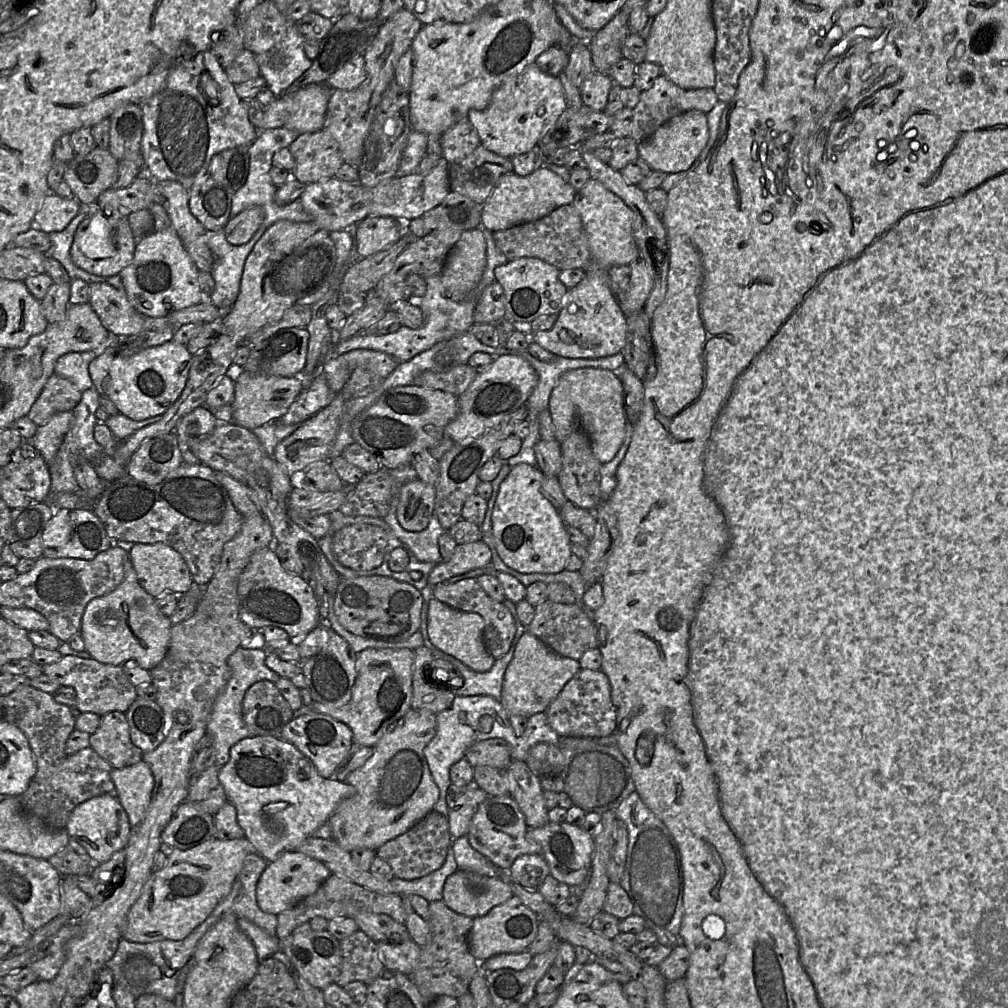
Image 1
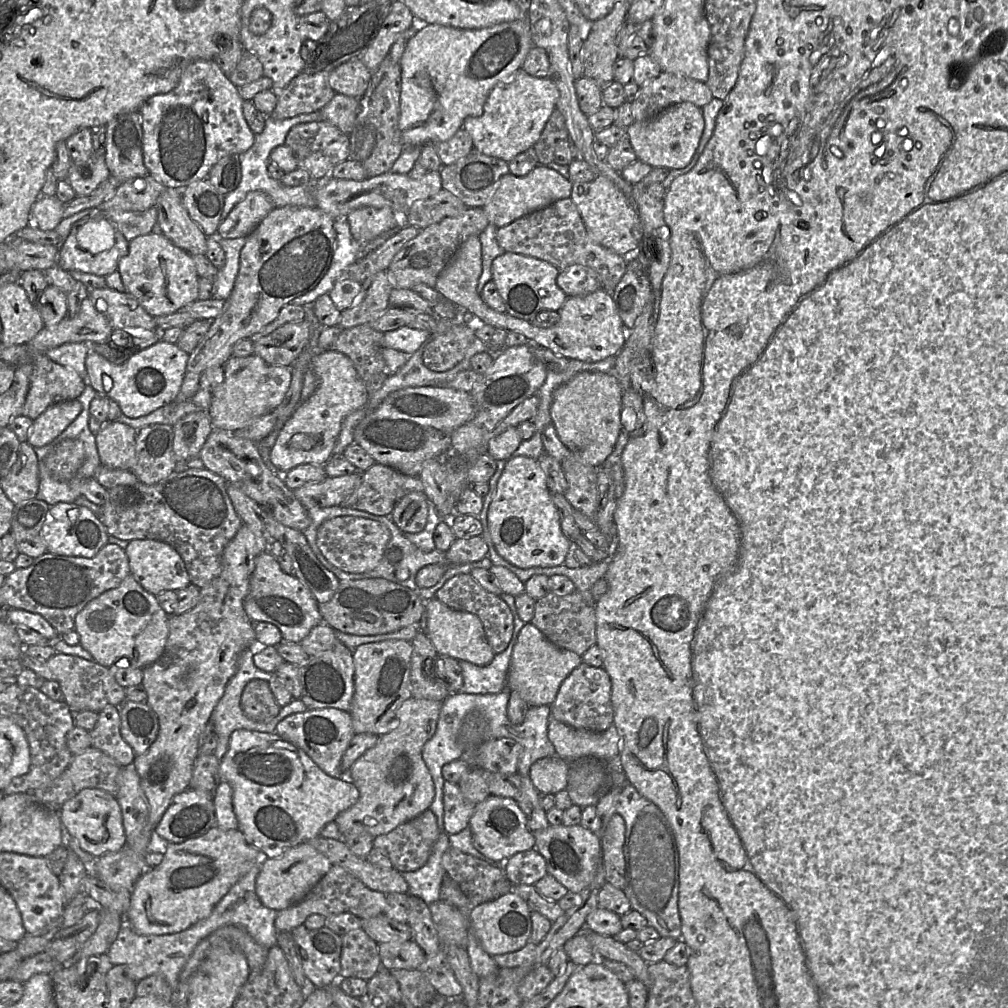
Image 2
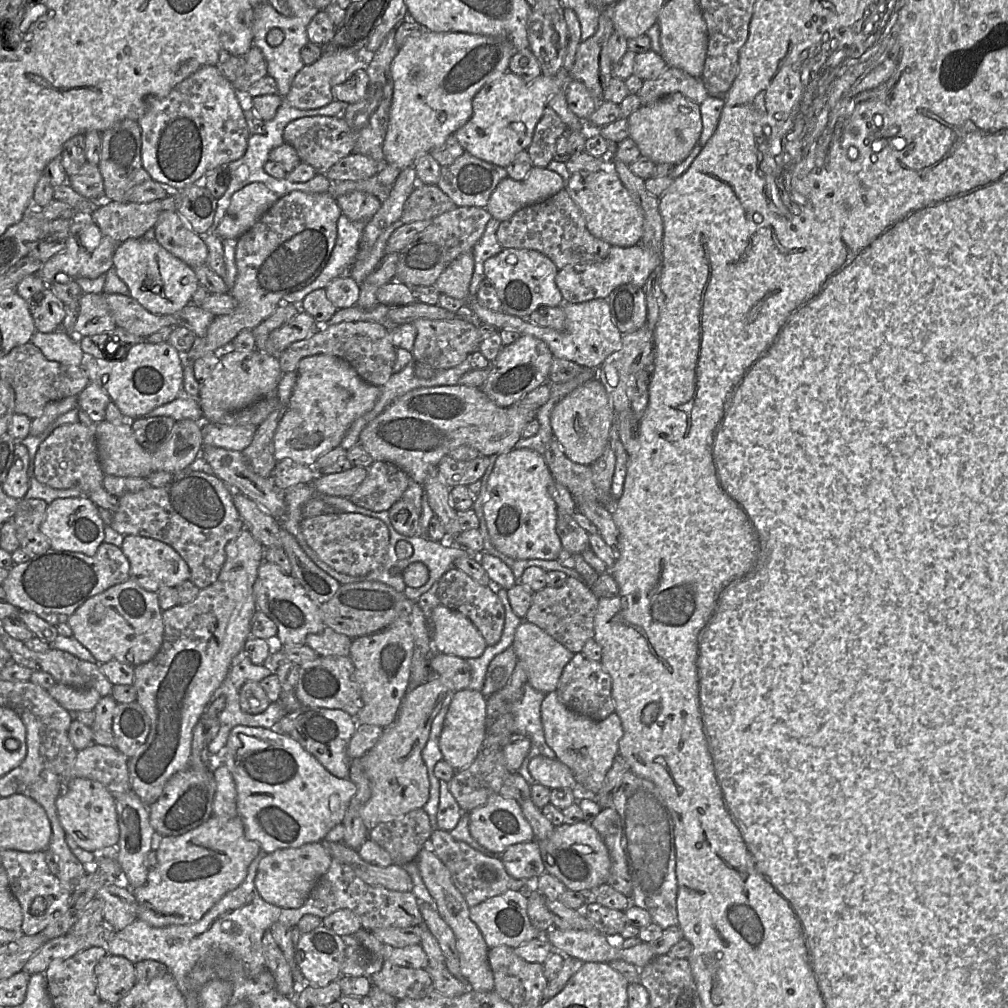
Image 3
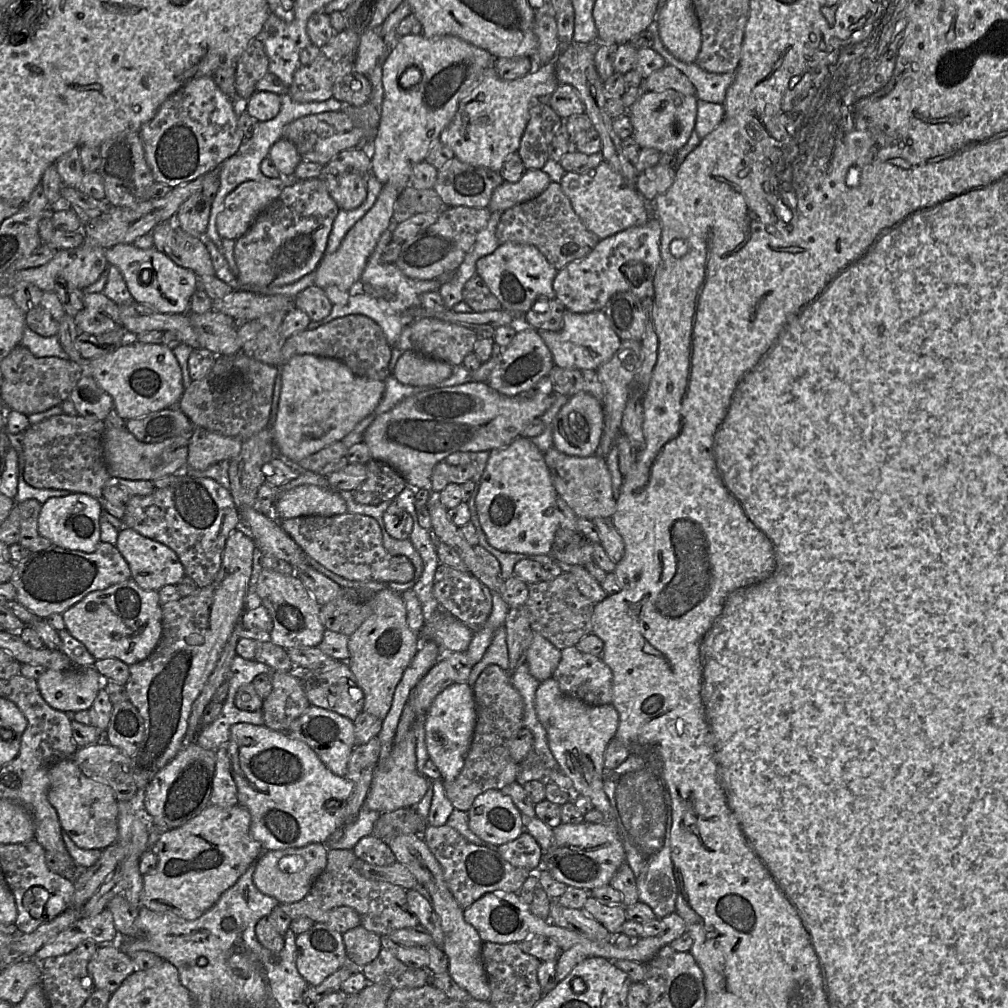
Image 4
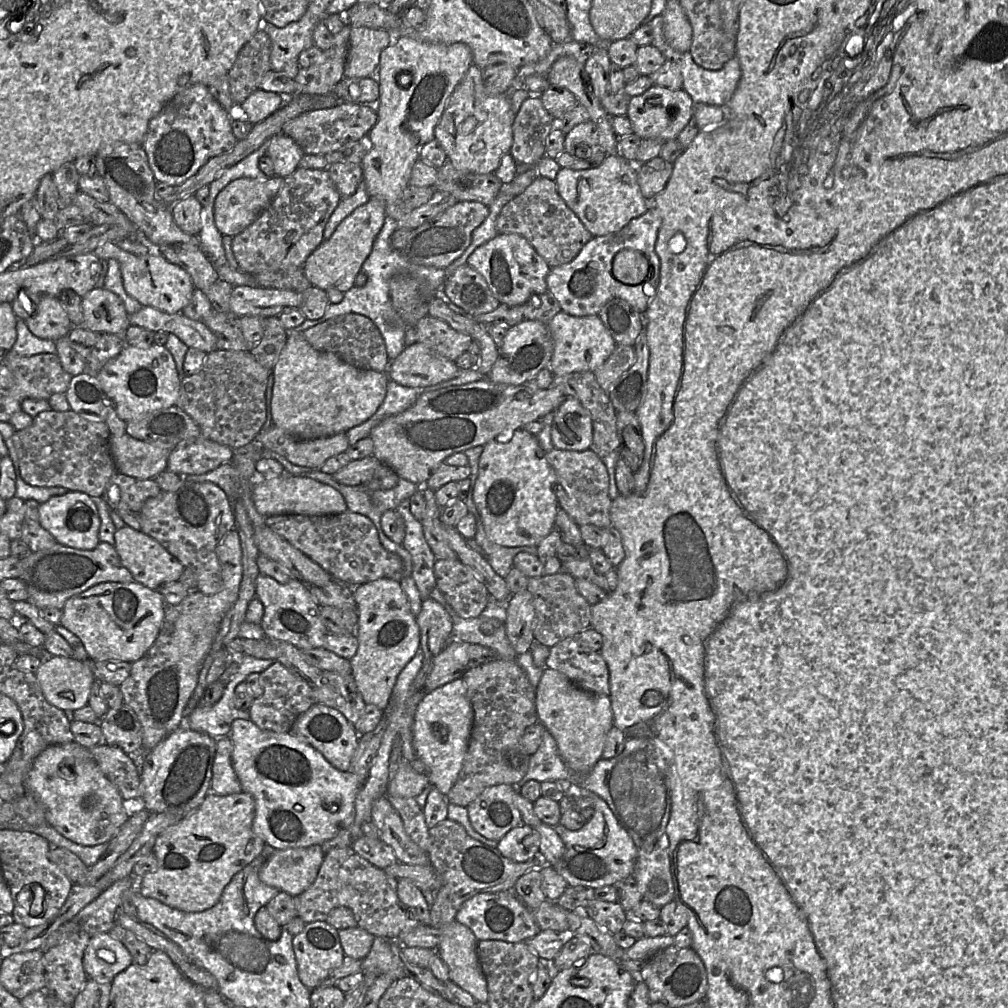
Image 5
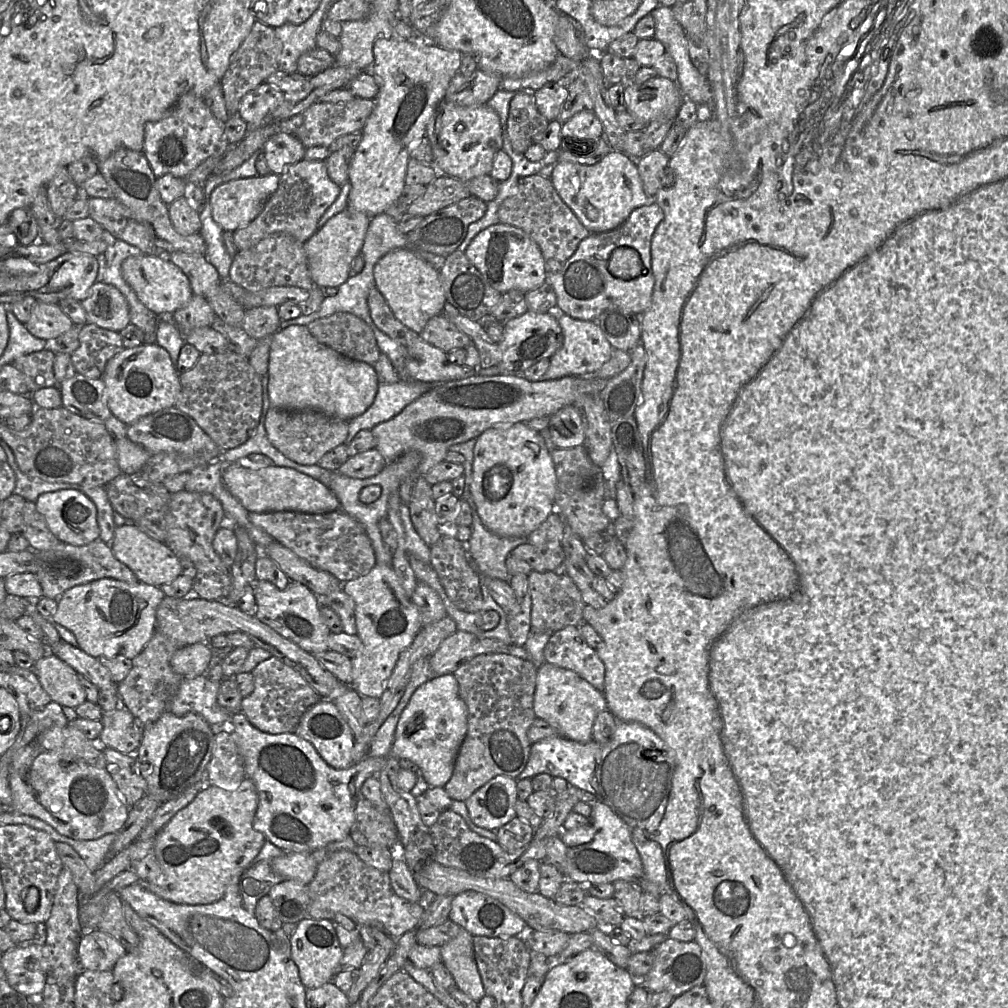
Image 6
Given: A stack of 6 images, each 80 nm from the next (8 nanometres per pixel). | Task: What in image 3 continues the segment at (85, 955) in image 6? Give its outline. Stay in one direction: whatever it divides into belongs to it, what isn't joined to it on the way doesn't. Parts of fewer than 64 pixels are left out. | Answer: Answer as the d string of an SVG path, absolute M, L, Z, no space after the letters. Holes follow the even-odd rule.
M106 954L95 966L101 1001L117 1004L135 985L135 966L122 956Z

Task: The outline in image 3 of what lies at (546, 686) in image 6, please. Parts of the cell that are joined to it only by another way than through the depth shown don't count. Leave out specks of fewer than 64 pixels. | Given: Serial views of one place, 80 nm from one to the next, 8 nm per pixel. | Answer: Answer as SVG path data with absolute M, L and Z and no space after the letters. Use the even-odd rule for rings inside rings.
M555 690L545 694L541 719L547 745L555 752L556 758L570 768L577 784L587 792L596 793L593 788L601 790L614 758L619 754L623 728L618 714L613 712L604 720L592 720L565 706Z

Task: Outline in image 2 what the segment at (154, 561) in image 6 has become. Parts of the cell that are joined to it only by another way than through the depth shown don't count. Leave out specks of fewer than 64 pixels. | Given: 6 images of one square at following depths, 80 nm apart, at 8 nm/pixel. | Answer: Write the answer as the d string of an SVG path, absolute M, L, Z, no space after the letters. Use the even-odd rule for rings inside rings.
M135 539L124 549L129 560L130 574L149 593L158 596L164 591L178 591L191 581L185 563L169 544L151 539Z

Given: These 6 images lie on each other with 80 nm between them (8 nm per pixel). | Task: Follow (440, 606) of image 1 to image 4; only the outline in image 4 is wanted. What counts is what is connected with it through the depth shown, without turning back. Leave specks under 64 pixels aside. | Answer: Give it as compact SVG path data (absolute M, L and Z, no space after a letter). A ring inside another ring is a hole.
M440 610L435 643L446 652L466 652L474 631L464 622Z

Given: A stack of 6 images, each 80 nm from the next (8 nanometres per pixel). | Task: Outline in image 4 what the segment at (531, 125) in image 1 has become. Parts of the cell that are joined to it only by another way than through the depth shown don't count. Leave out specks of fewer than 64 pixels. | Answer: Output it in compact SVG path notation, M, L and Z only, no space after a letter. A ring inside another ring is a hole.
M554 62L535 66L530 73L516 80L501 79L494 69L487 69L470 86L470 92L460 101L455 116L440 134L440 143L448 146L454 152L455 158L464 163L500 172L506 159L519 149L529 121L531 106L547 99L558 86Z

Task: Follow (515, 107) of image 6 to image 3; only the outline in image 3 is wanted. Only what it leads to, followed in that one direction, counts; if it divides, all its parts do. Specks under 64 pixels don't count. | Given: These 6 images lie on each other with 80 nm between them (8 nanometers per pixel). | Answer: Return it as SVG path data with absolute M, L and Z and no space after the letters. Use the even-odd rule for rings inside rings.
M547 106L535 127L531 144L527 148L533 166L547 167L553 160L557 139L566 134L566 125L559 115Z

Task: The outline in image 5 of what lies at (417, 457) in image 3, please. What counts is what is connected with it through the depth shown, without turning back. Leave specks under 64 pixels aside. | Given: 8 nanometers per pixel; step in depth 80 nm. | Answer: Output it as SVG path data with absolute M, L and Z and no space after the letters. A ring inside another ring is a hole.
M484 378L472 383L449 386L423 393L412 406L405 411L390 416L376 425L370 432L373 440L373 455L392 468L401 479L405 479L421 488L433 471L452 454L482 446L493 440L507 443L516 430L537 418L543 418L566 400L567 396L554 383L548 389L539 389L535 382L513 386L495 383Z

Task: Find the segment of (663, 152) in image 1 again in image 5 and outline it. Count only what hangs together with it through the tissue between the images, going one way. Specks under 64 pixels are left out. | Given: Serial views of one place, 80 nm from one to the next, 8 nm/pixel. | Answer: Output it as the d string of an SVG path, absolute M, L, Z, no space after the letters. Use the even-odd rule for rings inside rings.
M652 85L643 94L629 99L627 116L633 126L633 133L641 139L668 141L678 138L692 118L693 109L693 100L683 89L671 90L666 87Z

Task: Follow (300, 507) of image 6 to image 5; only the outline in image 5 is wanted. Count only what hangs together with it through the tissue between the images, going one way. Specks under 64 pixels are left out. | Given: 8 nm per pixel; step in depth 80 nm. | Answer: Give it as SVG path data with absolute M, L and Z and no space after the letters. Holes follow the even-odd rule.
M289 472L255 485L252 500L259 514L272 515L299 514L308 516L335 515L348 511L343 496L334 488L303 475Z

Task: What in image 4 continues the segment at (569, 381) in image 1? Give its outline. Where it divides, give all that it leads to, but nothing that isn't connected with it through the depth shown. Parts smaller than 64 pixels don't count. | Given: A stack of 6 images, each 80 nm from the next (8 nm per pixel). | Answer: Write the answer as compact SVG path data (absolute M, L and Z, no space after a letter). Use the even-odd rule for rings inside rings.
M579 392L560 409L553 424L553 444L559 451L577 457L596 454L604 432L603 404L593 395Z

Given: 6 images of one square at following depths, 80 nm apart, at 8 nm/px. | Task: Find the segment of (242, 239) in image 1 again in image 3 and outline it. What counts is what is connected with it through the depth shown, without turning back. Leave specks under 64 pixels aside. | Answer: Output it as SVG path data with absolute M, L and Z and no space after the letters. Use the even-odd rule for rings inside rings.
M250 183L236 191L216 228L221 239L238 239L275 204L280 197L263 183Z

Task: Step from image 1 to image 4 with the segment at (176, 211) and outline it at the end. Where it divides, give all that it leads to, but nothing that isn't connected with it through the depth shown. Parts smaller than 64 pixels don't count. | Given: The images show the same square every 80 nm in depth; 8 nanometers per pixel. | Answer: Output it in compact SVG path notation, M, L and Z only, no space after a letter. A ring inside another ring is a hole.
M174 220L161 223L151 233L153 247L177 265L190 269L198 278L215 275L209 252L199 236L185 232Z

